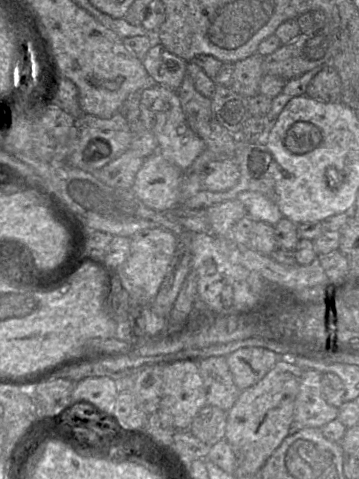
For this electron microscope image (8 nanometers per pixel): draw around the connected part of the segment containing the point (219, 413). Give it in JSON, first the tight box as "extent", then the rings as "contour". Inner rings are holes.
{"extent":[189,404,227,445],"contour":[[[206,404],[192,421],[189,431],[202,442],[213,445],[225,437],[227,412]]]}

